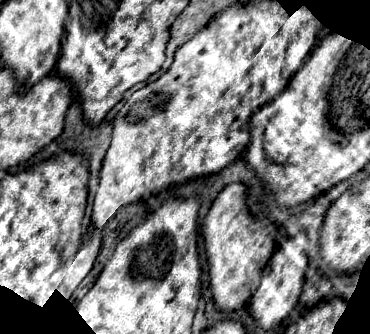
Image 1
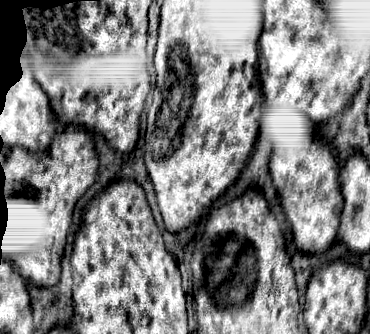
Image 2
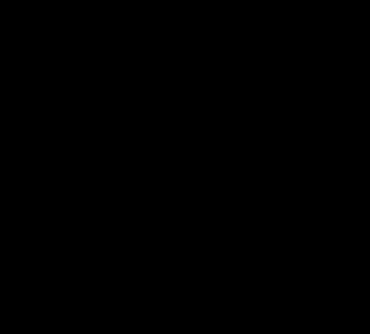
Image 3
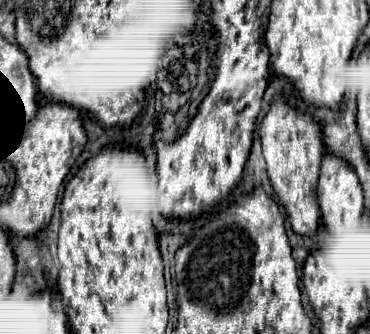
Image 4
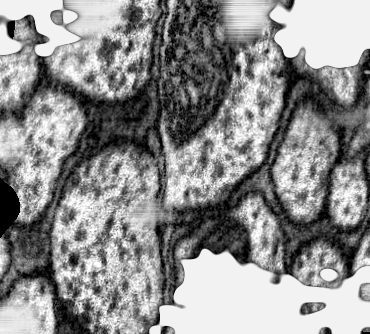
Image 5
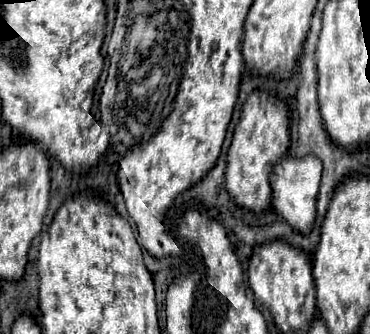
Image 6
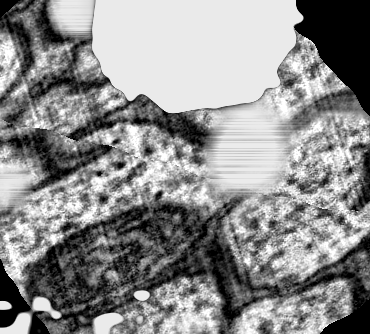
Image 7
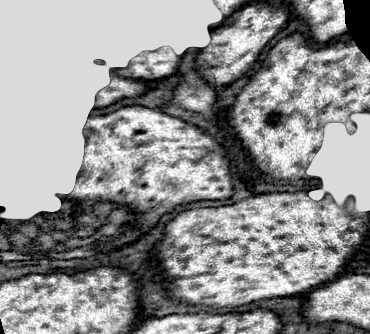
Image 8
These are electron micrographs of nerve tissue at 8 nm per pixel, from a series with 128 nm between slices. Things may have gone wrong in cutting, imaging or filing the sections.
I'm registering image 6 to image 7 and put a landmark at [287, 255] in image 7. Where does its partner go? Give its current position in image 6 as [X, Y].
[66, 236]

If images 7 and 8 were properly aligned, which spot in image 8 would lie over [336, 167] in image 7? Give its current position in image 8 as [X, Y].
[334, 238]

